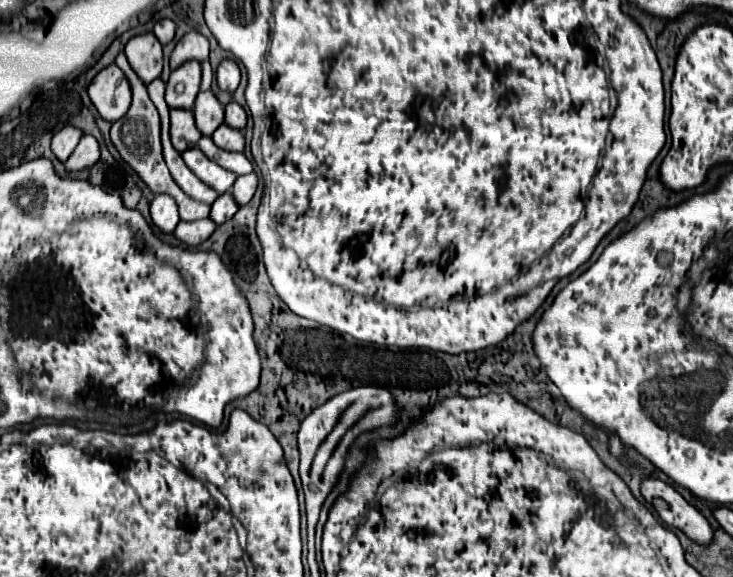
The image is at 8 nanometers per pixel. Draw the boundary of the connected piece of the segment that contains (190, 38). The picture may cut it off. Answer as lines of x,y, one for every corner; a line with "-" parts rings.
188,32
184,38
176,44
172,56
170,56
170,68
176,70
186,60
206,60
208,58
208,40
200,32

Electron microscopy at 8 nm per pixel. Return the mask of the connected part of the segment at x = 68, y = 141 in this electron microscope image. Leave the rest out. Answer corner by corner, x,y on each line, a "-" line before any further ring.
64,126
60,132
54,134
52,138
52,152
66,162
66,158
70,158
70,154
74,152
74,148
78,146
82,138
82,130
76,126

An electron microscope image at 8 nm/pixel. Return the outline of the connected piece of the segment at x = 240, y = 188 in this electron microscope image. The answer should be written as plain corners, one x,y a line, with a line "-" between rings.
250,172
246,176
238,176
230,192
236,198
236,202
240,206
244,206
244,204
248,204
252,200
252,196
256,192
256,186
258,186
258,176
254,172

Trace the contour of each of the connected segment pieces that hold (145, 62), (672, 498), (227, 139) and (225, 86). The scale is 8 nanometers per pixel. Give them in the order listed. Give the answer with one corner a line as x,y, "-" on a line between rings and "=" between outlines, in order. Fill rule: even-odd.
152,32
140,34
128,40
124,48
134,72
148,84
156,80
162,72
162,44
=
646,478
642,482
642,496
648,504
654,506
664,524
682,530
688,540
696,542
698,546
710,546
710,542
714,542
708,520
694,506
690,506
672,486
654,478
=
220,124
214,134
212,134
212,140
216,142
216,146
224,148
224,150
232,150
232,152
242,152
244,150
244,134
242,130
234,130
226,124
=
222,60
218,70
216,70
216,80
218,80
218,86
226,92
234,92
240,84
240,68
234,60

